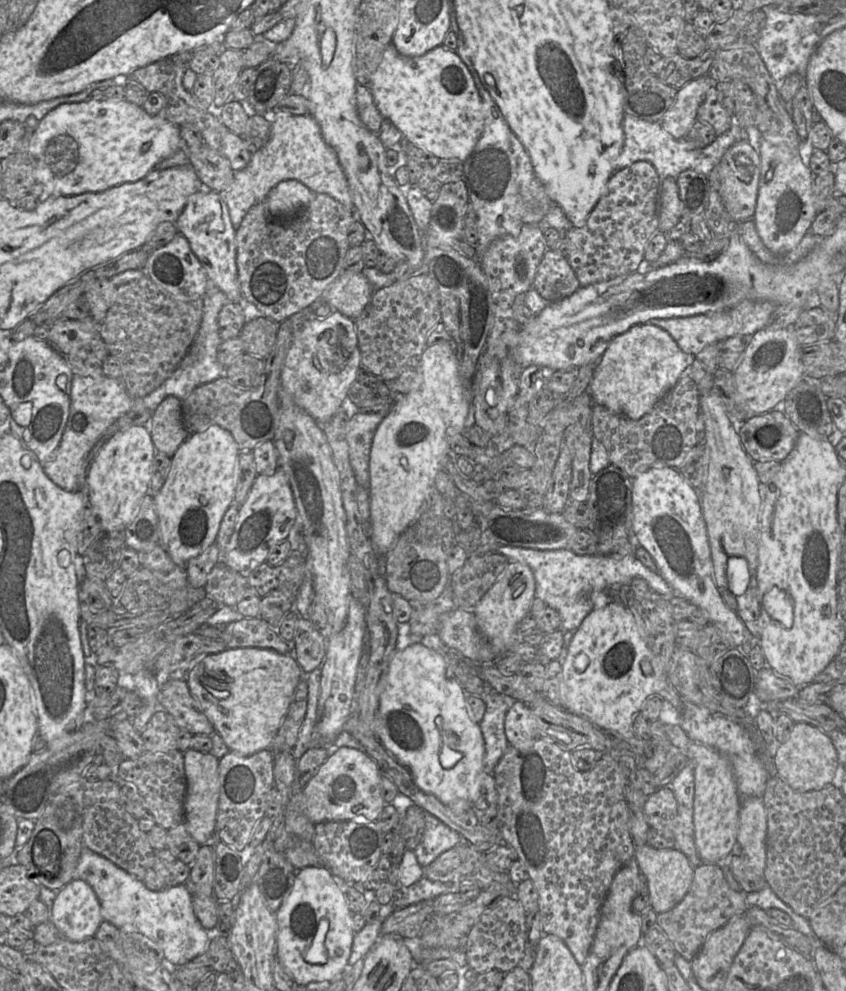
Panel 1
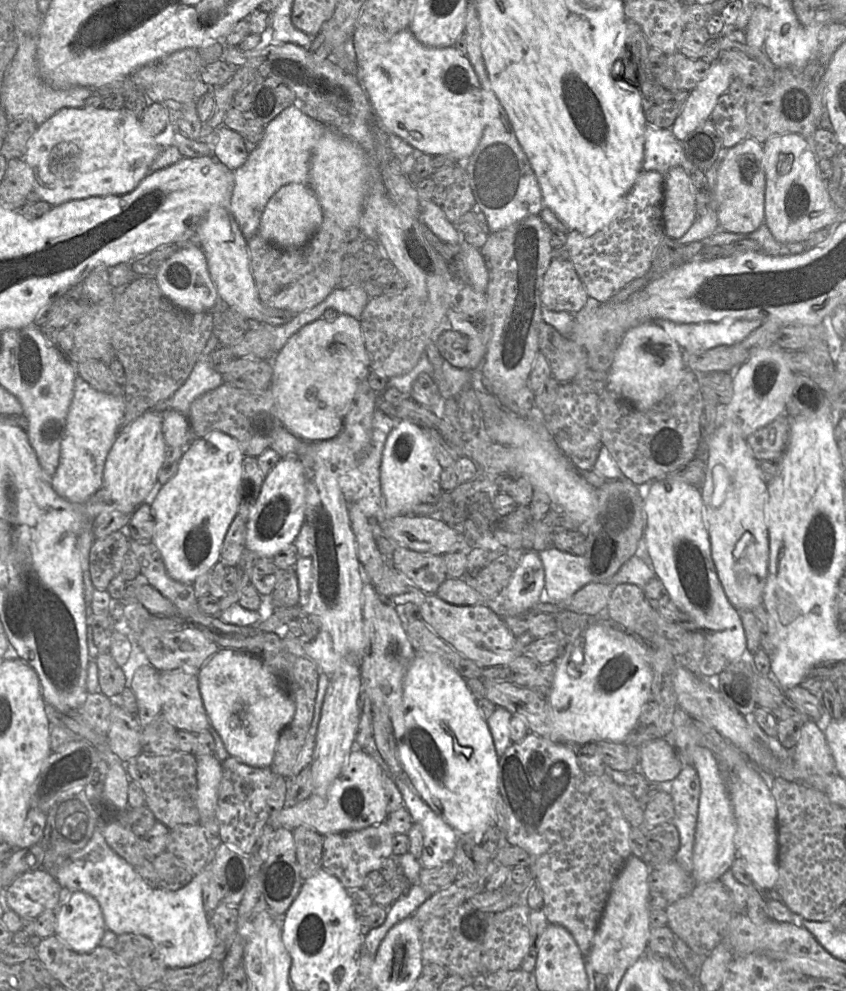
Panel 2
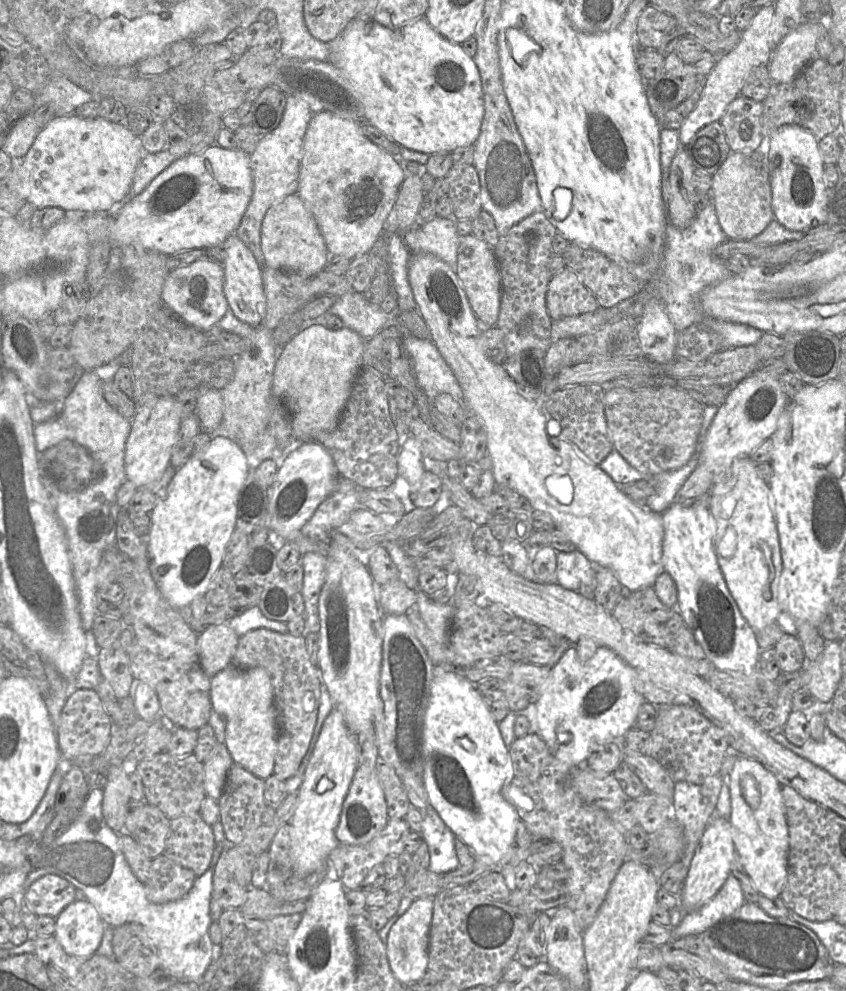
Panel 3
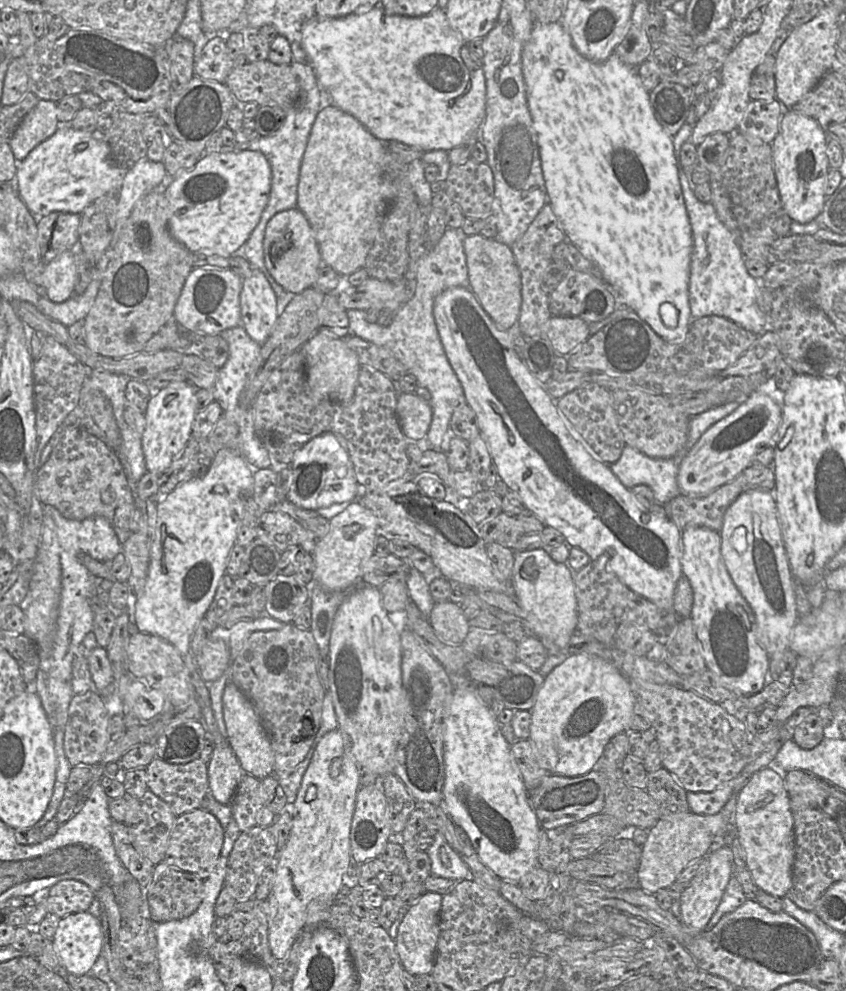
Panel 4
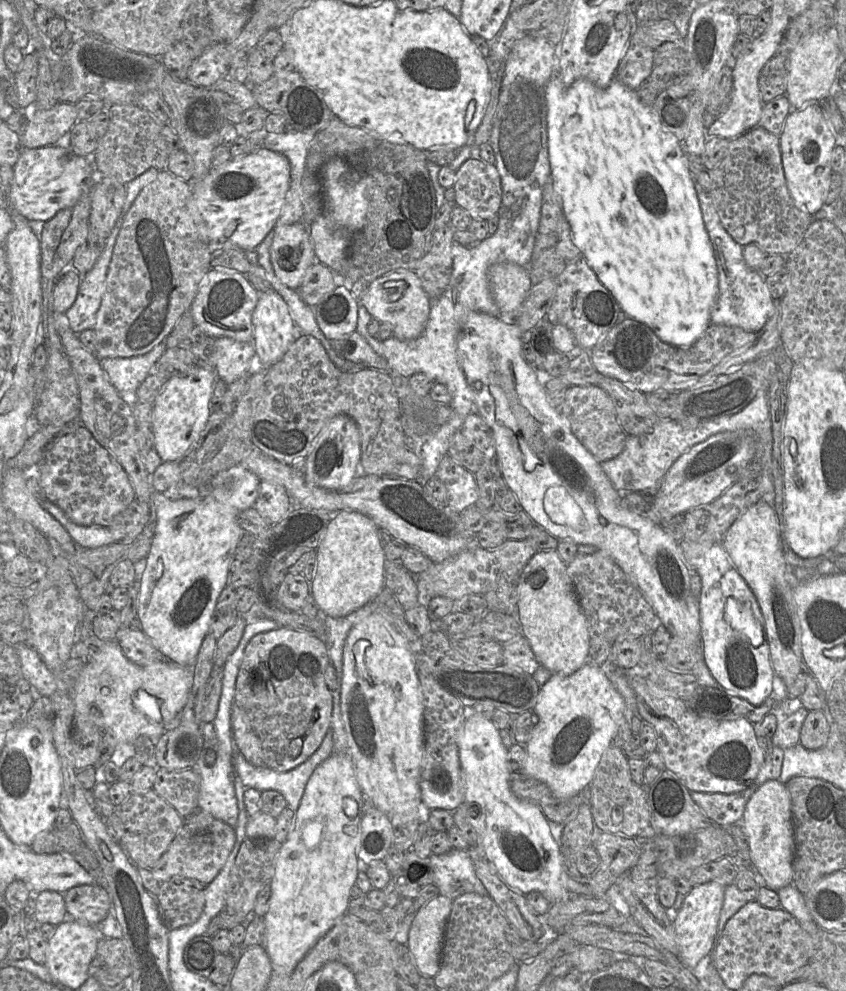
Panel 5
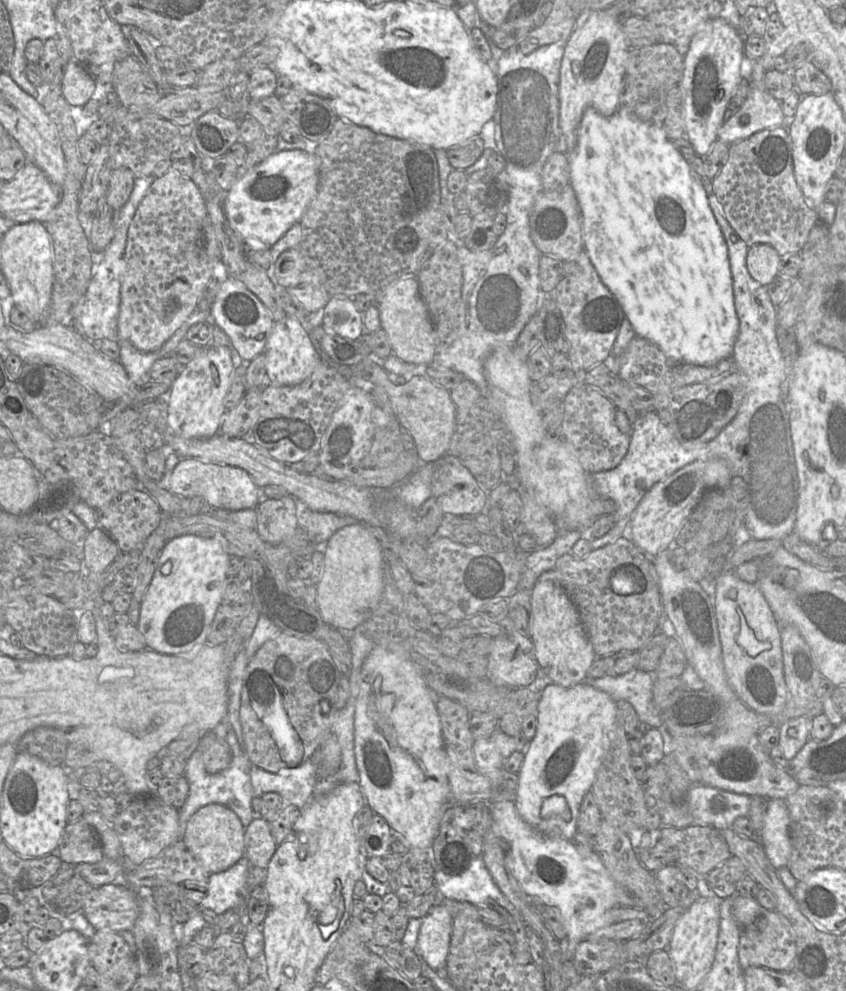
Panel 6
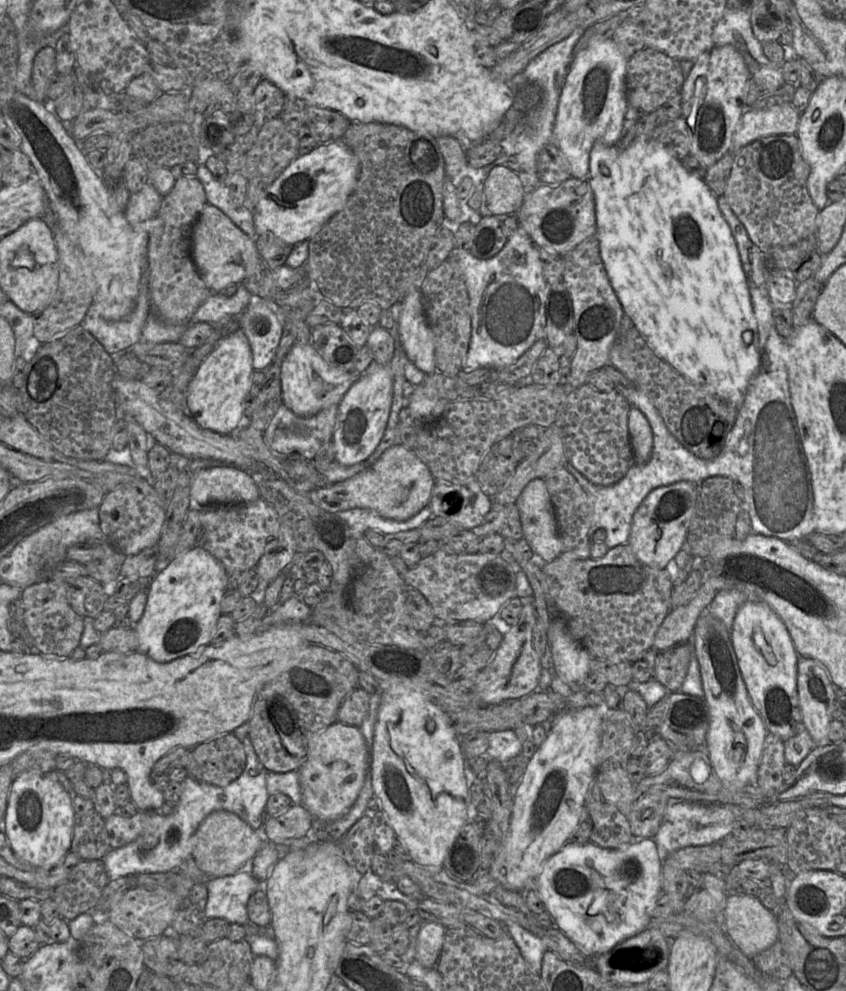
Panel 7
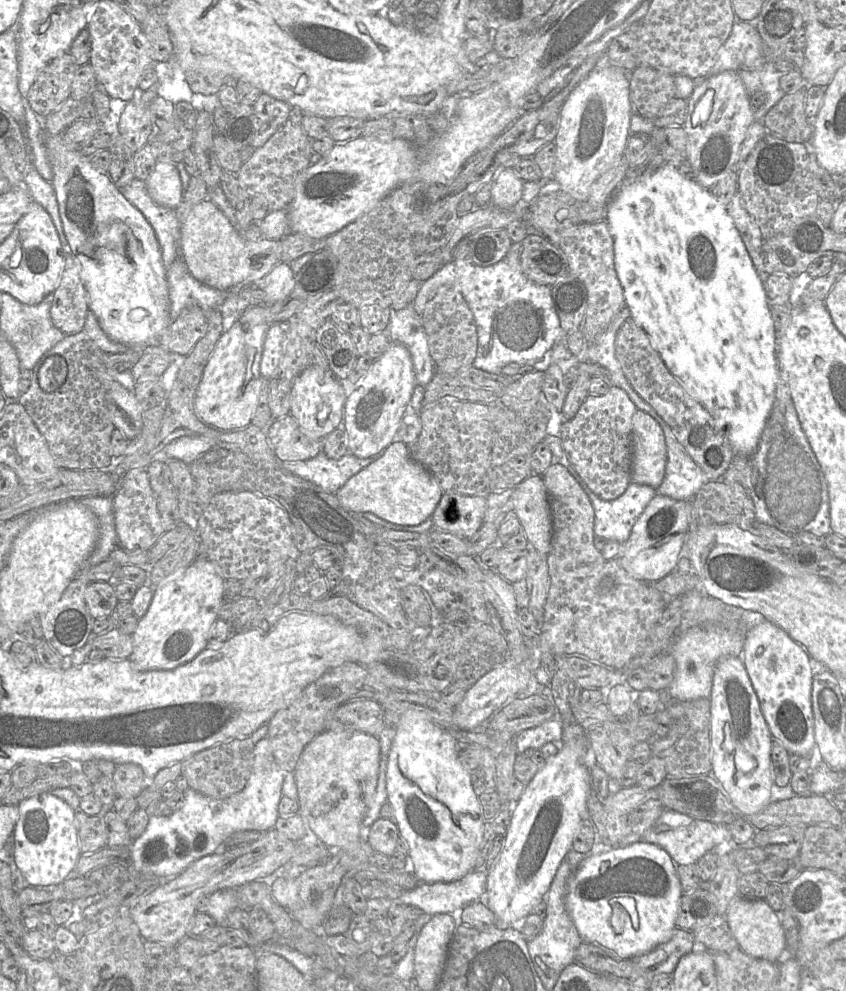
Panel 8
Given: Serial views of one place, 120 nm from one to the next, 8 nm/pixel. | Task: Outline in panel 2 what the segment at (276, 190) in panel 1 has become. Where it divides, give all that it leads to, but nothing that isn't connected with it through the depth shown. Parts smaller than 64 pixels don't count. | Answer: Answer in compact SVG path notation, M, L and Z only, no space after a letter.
M306 184L282 186L268 201L260 220L258 234L267 242L282 248L305 246L322 224L324 212L316 194Z

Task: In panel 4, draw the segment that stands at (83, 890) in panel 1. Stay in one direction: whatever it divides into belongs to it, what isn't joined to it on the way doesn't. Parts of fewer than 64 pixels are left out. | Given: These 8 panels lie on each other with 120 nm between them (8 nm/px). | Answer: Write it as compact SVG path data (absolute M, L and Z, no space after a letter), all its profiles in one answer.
M89 911L69 914L59 920L51 940L64 970L54 972L86 975L102 952L101 920Z

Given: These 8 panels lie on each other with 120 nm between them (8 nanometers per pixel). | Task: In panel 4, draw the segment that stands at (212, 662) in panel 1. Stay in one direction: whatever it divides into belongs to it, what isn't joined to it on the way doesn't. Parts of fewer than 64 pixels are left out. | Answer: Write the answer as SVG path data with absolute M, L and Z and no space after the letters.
M233 681L224 688L223 714L227 729L227 740L233 749L240 766L247 773L258 779L264 779L274 774L274 753L267 734L265 733L257 710L246 695Z

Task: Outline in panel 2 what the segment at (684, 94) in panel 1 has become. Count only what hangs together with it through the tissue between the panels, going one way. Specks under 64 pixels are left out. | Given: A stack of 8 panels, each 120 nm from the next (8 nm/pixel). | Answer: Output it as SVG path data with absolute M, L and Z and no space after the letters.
M719 62L711 64L706 76L690 91L688 99L671 127L679 141L710 119L718 98L727 93L734 74L732 67Z

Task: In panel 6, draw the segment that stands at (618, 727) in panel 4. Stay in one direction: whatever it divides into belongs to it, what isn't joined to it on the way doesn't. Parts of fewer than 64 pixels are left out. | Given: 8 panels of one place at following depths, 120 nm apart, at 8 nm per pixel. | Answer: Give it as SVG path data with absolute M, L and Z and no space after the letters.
M553 682L547 685L543 692L540 694L536 719L536 734L535 737L530 741L530 743L528 743L528 747L526 748L526 752L524 754L523 763L518 773L518 790L514 802L515 807L520 817L528 825L538 830L539 832L546 835L558 836L564 838L565 840L572 840L574 834L577 831L577 820L583 797L589 790L591 790L593 782L596 778L596 774L613 740L613 735L616 730L617 724L616 702L608 694L588 684L585 684L584 682L578 683L572 687L562 687Z

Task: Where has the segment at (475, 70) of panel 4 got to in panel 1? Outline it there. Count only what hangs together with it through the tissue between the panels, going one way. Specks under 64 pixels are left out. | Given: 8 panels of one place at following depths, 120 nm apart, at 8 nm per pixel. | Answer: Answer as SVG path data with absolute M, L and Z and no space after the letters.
M391 43L367 85L384 119L396 126L410 142L438 158L448 159L443 162L464 163L473 152L483 132L483 104L469 69L455 50L442 45L422 56L405 57Z

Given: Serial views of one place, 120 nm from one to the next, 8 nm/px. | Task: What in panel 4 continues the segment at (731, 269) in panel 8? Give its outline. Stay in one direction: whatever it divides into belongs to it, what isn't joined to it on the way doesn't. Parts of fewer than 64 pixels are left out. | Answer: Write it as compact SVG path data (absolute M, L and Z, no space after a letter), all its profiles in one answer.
M560 22L534 23L531 35L522 49L522 70L526 96L537 133L541 168L545 180L548 203L566 235L581 254L594 263L601 272L602 280L622 302L634 311L664 341L682 343L692 321L689 306L689 277L692 253L692 231L679 181L679 167L674 153L673 140L656 120L649 98L637 73L637 68L625 64L616 52L605 61L595 62L578 52L569 34Z

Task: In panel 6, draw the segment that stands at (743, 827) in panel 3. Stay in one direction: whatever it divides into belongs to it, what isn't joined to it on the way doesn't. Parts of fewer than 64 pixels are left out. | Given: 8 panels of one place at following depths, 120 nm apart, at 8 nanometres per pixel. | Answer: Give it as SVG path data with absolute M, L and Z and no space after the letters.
M768 799L759 841L776 870L787 866L791 854L791 839L786 800Z

